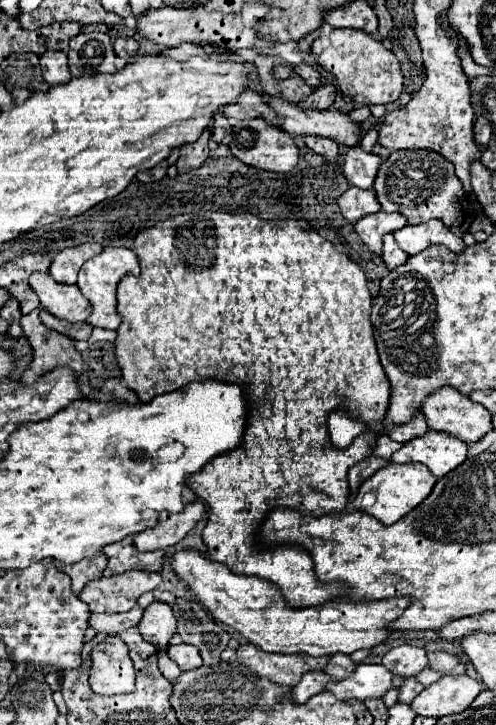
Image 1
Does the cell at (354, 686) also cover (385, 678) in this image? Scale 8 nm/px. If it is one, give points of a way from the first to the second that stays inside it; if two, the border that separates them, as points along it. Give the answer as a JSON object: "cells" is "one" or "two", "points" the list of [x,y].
{"cells":"one","points":[[360,690]]}

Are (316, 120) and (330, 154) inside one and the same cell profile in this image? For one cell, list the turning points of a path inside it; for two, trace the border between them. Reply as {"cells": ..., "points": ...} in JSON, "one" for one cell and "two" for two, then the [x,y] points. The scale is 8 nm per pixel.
{"cells":"two","points":[[303,137],[315,136],[316,138],[332,139],[333,141],[336,141],[342,148]]}

